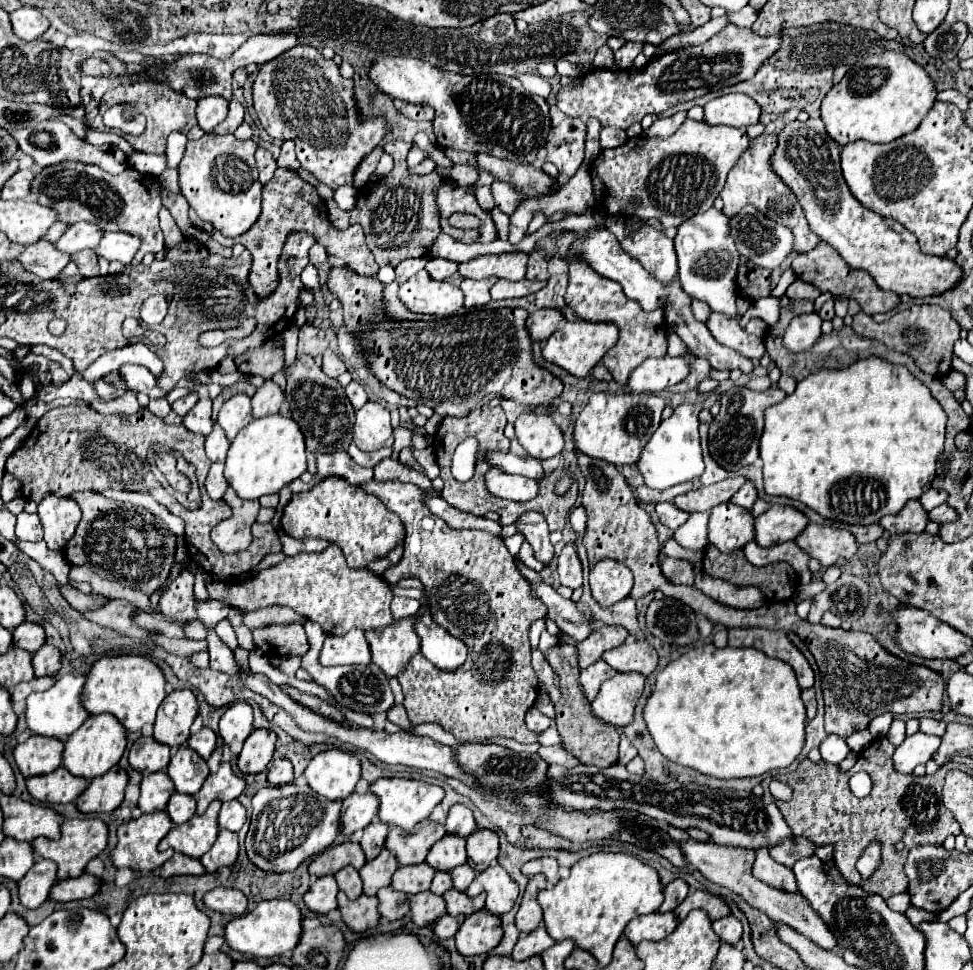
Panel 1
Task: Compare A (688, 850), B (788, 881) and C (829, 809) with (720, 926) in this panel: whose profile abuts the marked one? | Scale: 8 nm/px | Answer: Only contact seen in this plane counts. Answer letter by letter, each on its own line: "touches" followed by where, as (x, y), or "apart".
A: apart
B: apart
C: apart

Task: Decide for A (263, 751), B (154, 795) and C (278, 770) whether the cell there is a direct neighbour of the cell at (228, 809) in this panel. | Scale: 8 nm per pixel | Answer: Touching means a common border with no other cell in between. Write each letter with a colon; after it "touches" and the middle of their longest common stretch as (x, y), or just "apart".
A: apart
B: apart
C: apart

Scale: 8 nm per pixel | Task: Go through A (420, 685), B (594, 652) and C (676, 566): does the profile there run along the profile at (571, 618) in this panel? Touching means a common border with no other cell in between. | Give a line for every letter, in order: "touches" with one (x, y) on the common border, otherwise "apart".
A: touches (539, 598)
B: touches (585, 637)
C: apart

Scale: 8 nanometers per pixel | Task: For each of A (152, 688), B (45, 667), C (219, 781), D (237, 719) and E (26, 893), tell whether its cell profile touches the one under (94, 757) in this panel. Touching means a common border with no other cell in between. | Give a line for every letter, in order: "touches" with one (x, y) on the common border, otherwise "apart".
A: touches (112, 715)
B: apart
C: apart
D: apart
E: apart

